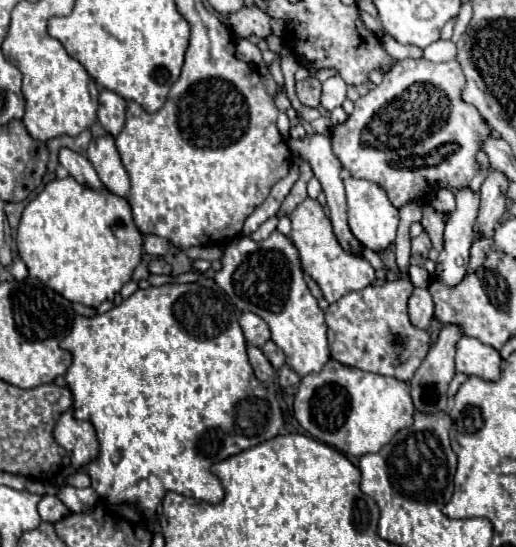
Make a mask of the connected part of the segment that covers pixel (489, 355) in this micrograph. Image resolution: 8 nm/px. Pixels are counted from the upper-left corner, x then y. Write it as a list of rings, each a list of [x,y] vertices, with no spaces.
[[[462,336],[456,346],[456,370],[468,376],[480,376],[484,380],[500,378],[500,352],[492,346],[486,346],[478,338]]]

